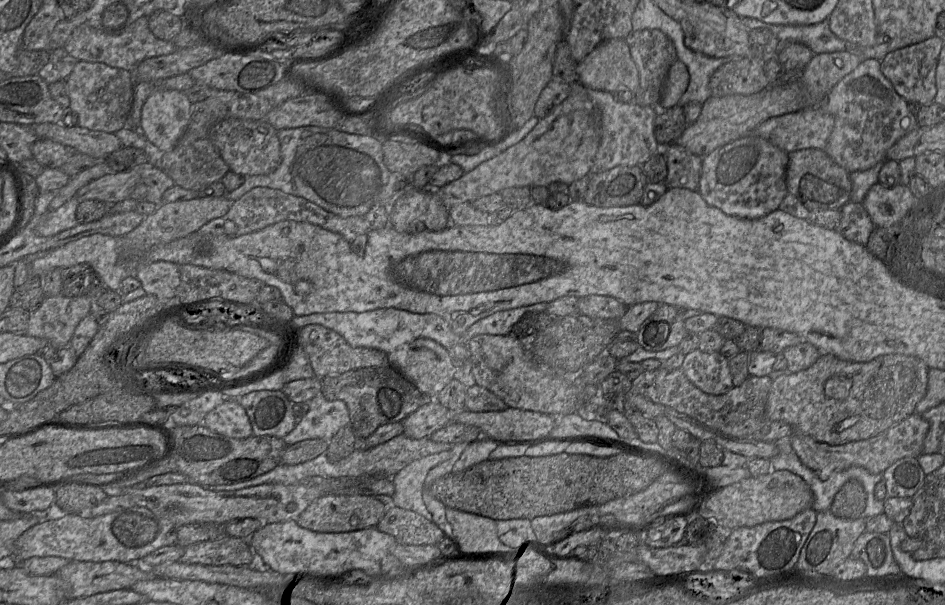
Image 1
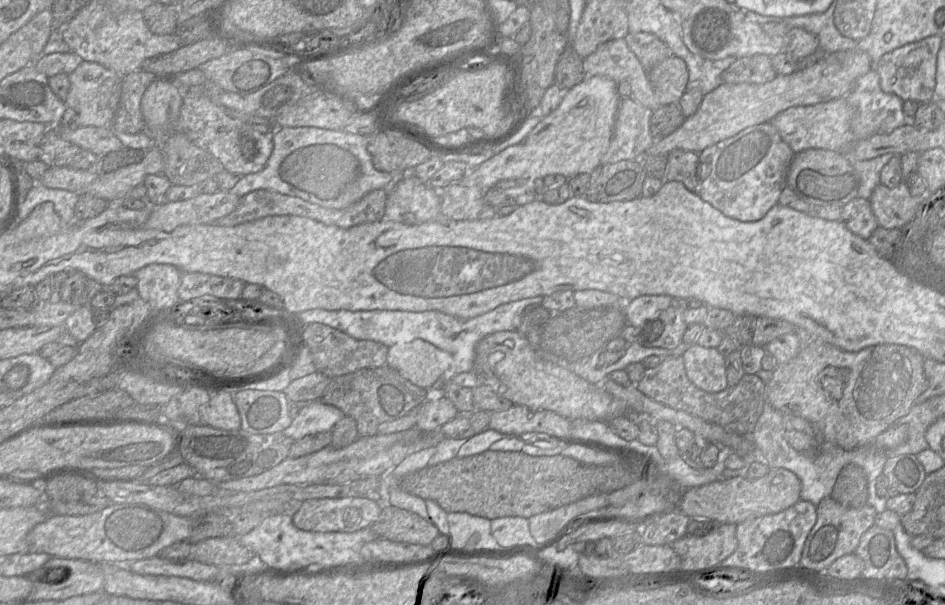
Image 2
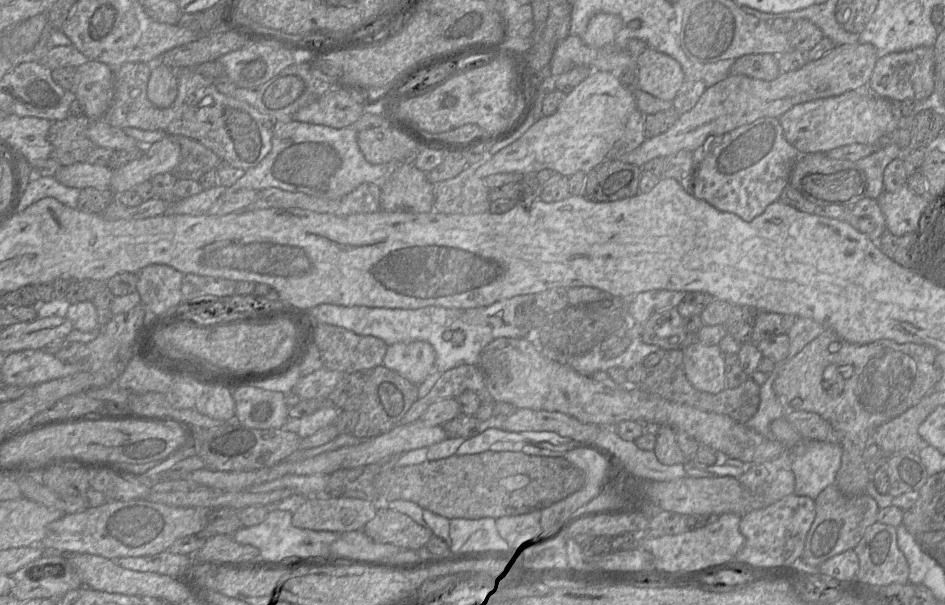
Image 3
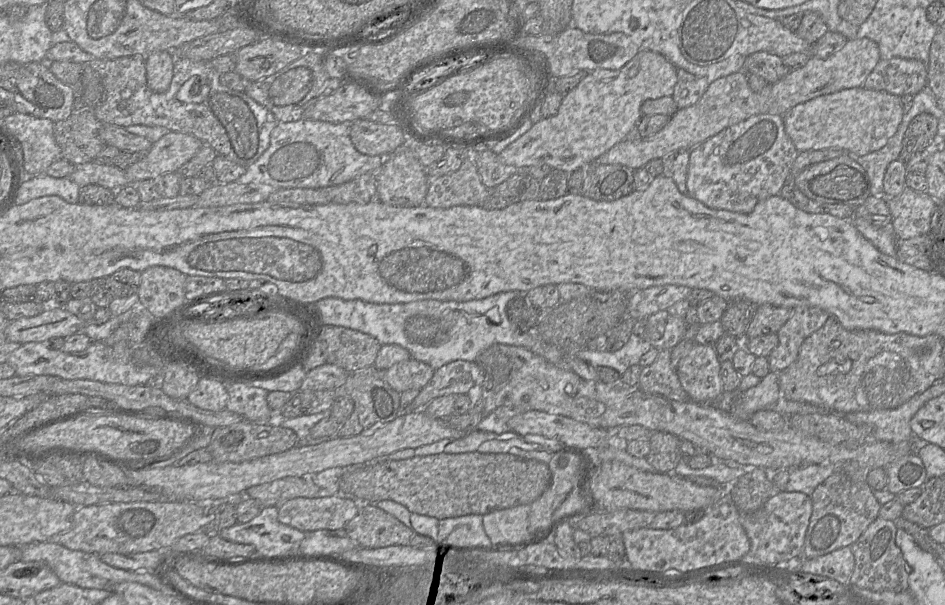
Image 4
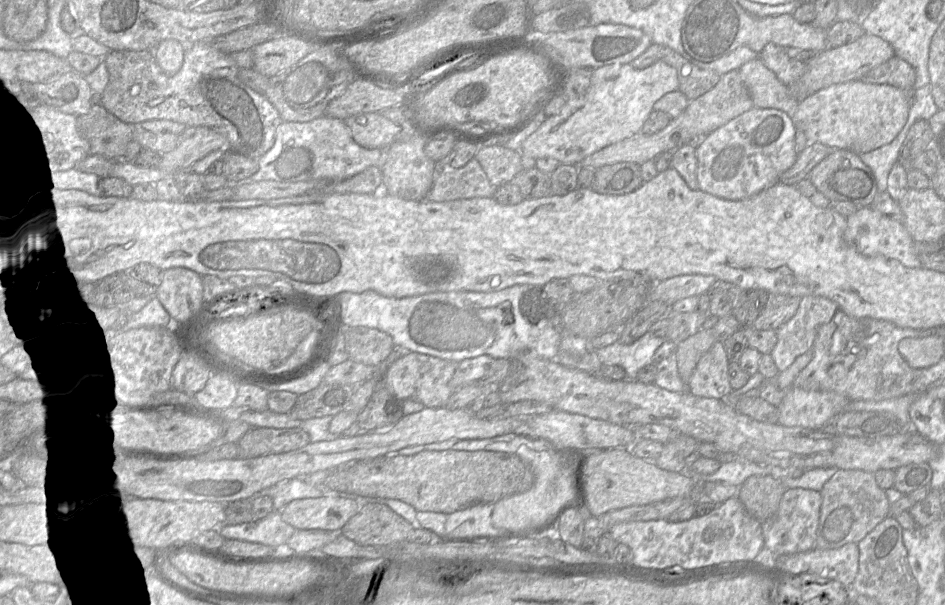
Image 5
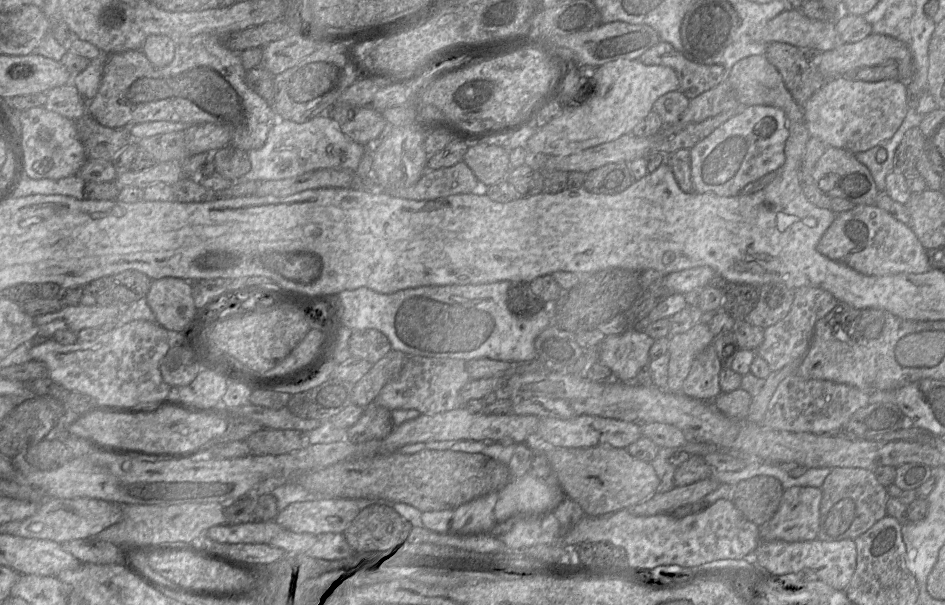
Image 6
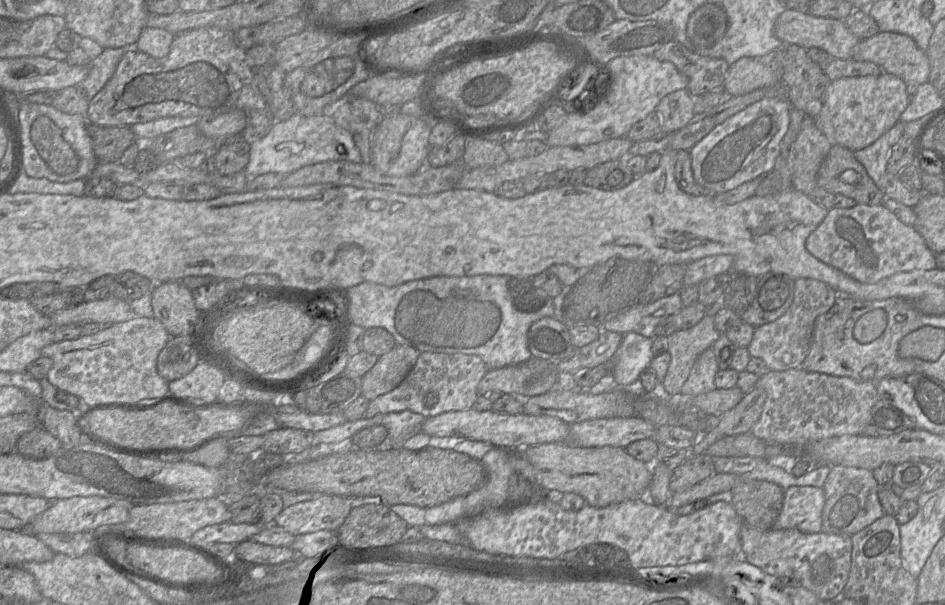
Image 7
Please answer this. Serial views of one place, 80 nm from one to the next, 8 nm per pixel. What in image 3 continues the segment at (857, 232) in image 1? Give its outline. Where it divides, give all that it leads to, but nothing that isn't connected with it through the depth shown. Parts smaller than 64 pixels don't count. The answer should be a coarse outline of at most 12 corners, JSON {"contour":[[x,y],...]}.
{"contour":[[864,197],[846,221],[872,240],[887,230],[878,200]]}

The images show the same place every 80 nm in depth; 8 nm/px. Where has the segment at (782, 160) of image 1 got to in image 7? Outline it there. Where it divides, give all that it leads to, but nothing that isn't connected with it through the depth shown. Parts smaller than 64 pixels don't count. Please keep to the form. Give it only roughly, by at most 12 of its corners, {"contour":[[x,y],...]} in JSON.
{"contour":[[764,97],[689,150],[695,181],[722,193],[771,172],[790,125]]}

